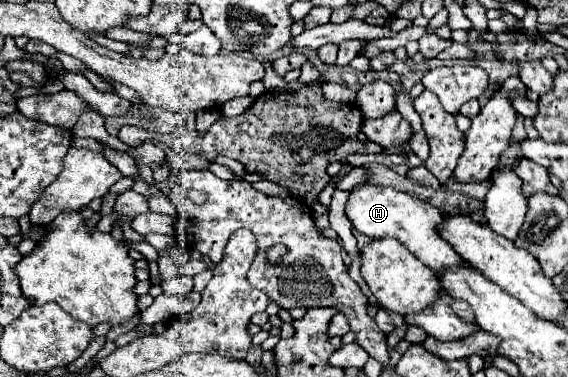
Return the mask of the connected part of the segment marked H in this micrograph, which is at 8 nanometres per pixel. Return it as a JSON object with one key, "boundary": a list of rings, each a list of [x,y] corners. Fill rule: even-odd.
{"boundary":[[[363,183],[349,191],[349,199],[345,203],[345,215],[351,221],[353,229],[367,237],[395,237],[399,239],[419,261],[431,267],[435,273],[441,273],[447,267],[463,265],[465,261],[455,253],[455,249],[445,243],[437,233],[437,223],[443,221],[439,209],[435,209],[429,201],[421,201],[419,197],[407,195],[403,191],[391,191],[389,187]]]}

